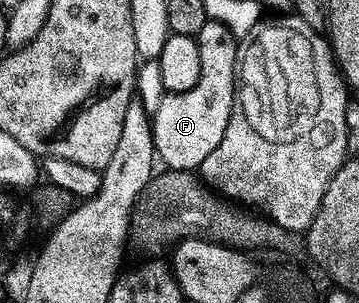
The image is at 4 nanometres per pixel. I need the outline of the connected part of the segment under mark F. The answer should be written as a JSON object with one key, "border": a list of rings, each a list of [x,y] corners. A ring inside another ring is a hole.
{"border":[[[205,30],[197,36],[201,49],[201,81],[197,81],[196,87],[189,92],[171,94],[171,103],[160,107],[160,111],[153,116],[156,156],[164,168],[173,171],[198,172],[205,157],[221,145],[235,111],[241,47],[231,37],[211,40],[211,34],[210,30]]]}

